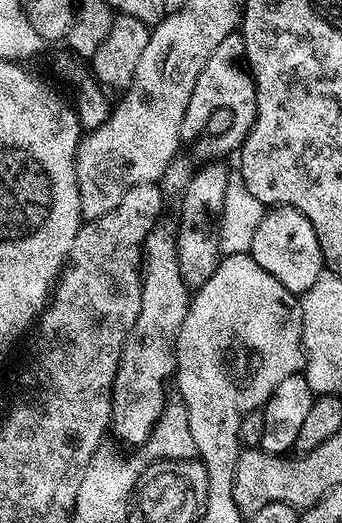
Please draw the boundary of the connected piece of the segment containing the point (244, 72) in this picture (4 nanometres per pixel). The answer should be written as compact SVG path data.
M236 33L225 37L217 49L213 49L213 57L205 61L205 69L201 69L201 77L197 77L197 85L193 85L193 93L189 93L189 105L185 109L185 117L181 121L179 138L183 141L194 141L204 134L209 113L213 109L229 109L237 117L242 116L243 103L250 104L255 93L255 80L245 66L243 54L243 36Z

